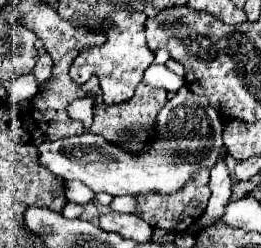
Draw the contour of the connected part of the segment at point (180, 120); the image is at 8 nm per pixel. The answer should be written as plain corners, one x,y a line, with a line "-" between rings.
181,87
173,99
167,101
167,105
159,111
157,115
157,139
147,145
145,153
141,155
131,155
123,151
123,147
117,147
113,143
103,141
101,137
93,137
93,143
103,143
103,145
89,145
89,147
77,147
71,151
63,149
63,143
77,143
77,137
69,139
59,139
59,141
43,141
37,145
39,153
39,163
59,175
65,181
81,181
87,187
91,187
95,193
109,193
109,195
145,195
145,193
161,193
161,195
171,195
179,191
189,179
193,179
193,173
203,169
203,167
213,167
221,155
227,155
223,139
223,121
221,115
207,103
207,99
195,95
189,87

